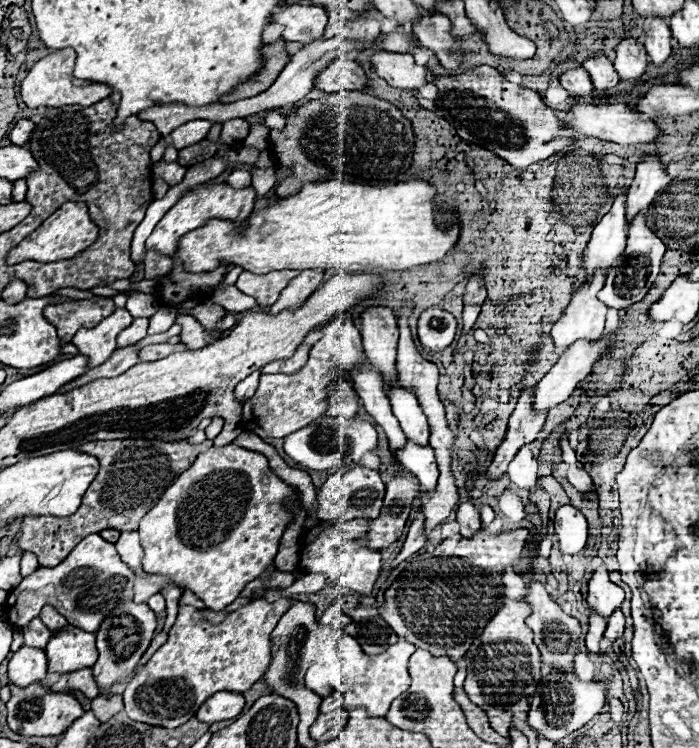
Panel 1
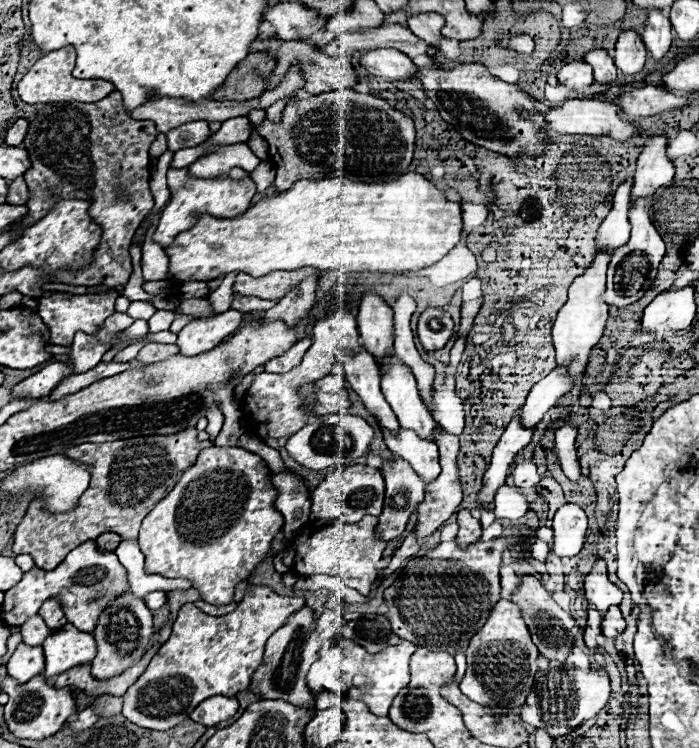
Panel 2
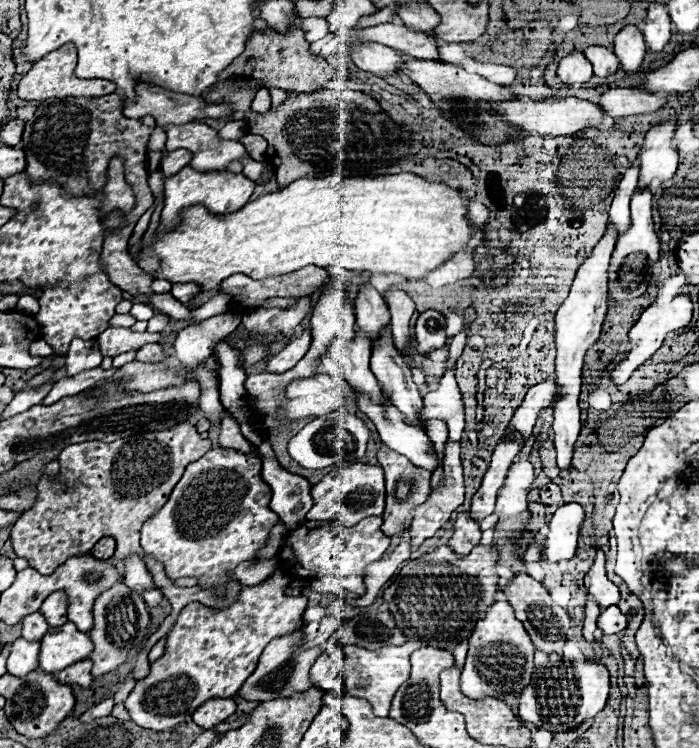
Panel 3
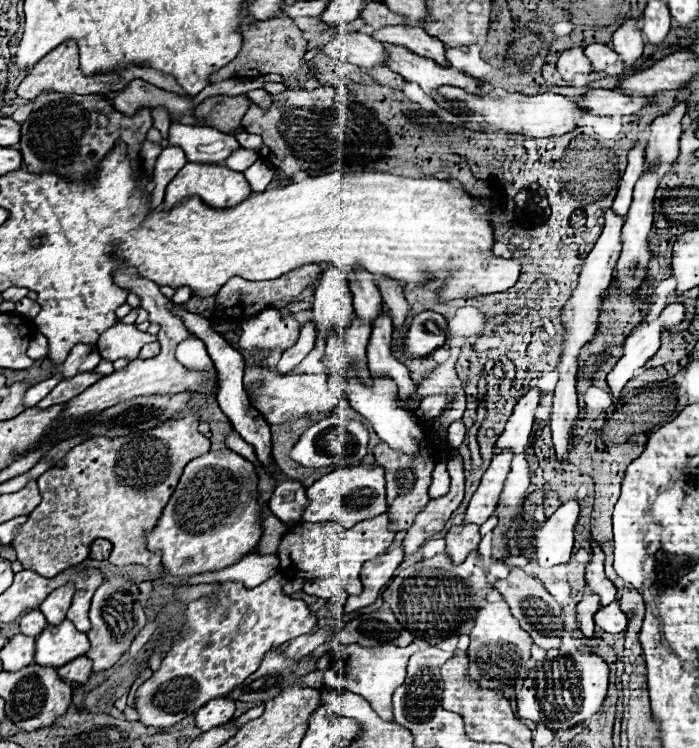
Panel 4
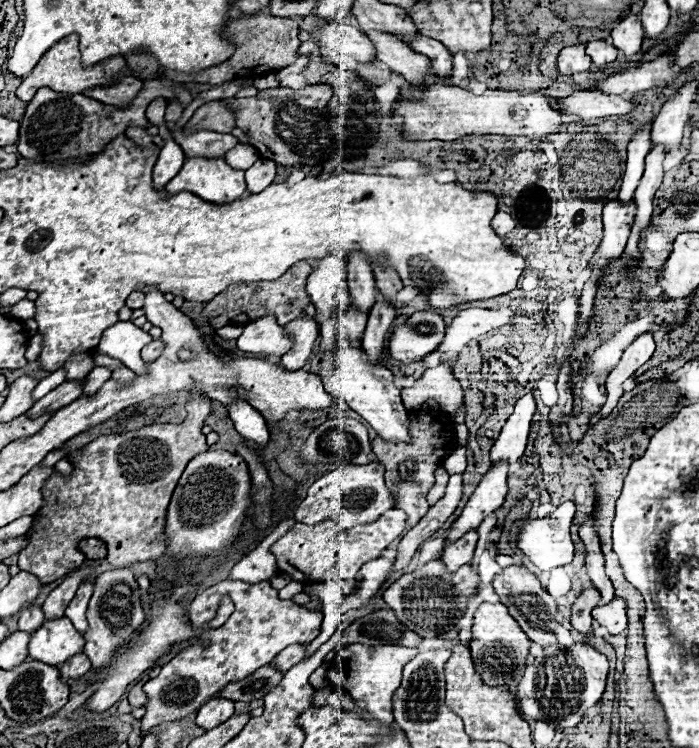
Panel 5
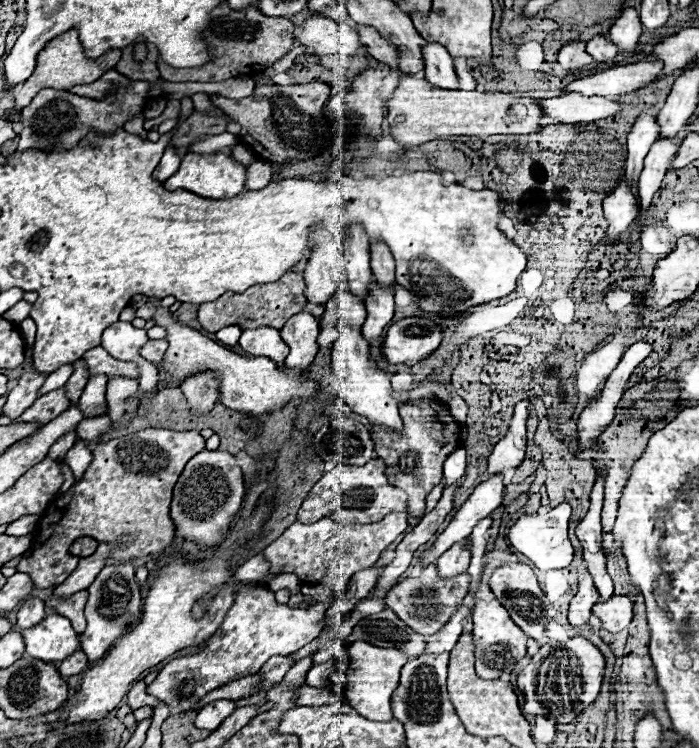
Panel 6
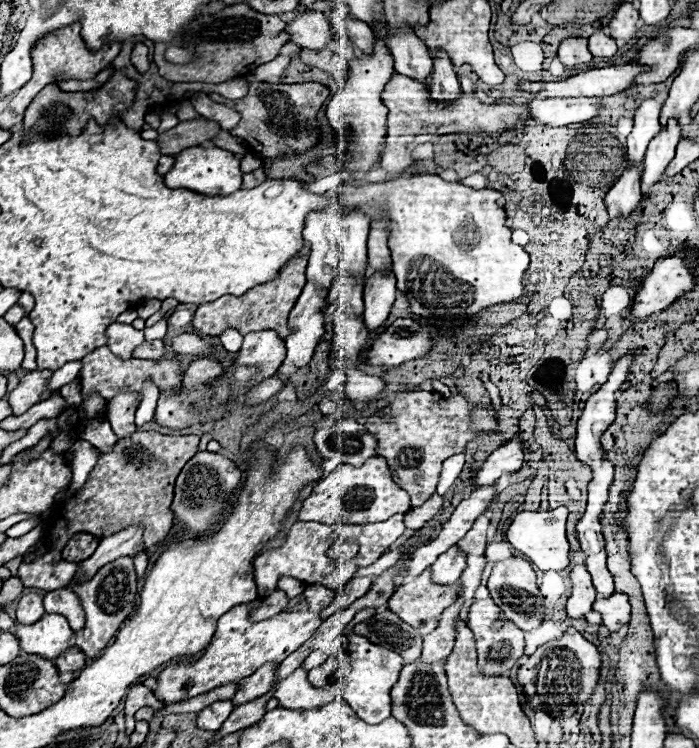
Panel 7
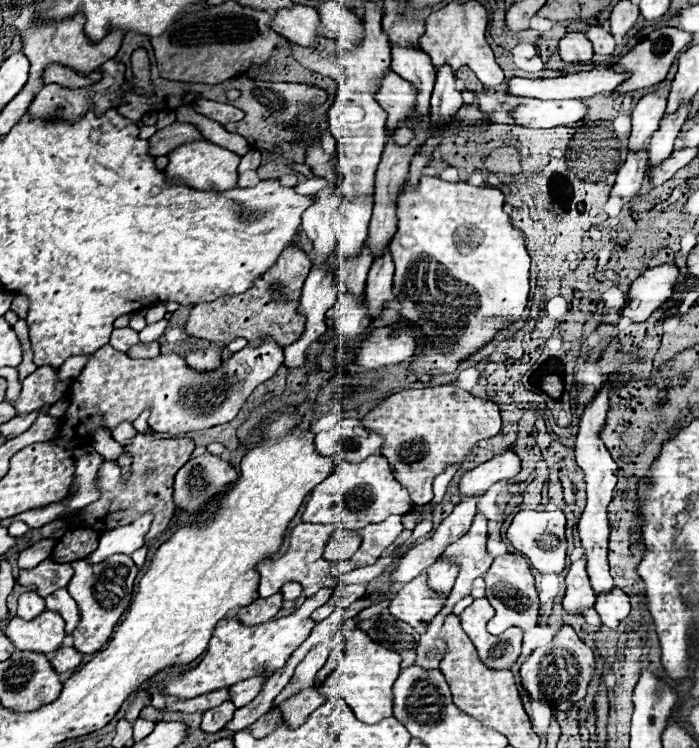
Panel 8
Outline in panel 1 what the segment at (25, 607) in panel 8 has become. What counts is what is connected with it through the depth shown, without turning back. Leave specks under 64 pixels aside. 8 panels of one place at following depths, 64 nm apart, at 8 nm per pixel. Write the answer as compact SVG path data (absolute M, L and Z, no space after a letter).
M34 618L28 626L22 628L24 630L24 644L30 648L46 648L46 642L50 642L52 632L42 624L40 618Z

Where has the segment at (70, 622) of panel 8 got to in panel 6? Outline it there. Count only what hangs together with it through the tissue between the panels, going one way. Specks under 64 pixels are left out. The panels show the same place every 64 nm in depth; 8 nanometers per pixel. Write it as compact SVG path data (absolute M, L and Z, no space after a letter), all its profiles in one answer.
M78 592L66 600L56 600L56 610L58 614L66 616L72 620L74 630L80 634L86 628L86 620L84 620L84 594Z

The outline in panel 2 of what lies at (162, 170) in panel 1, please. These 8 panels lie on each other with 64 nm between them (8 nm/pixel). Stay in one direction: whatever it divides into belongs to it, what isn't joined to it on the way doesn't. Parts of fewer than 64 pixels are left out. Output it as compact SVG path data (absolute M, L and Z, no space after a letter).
M168 168L168 188L172 194L170 202L166 210L162 210L156 232L152 234L152 240L162 248L168 248L180 232L190 230L202 214L210 214L216 218L236 218L244 214L252 206L252 196L256 194L256 186L250 178L190 178L186 168Z

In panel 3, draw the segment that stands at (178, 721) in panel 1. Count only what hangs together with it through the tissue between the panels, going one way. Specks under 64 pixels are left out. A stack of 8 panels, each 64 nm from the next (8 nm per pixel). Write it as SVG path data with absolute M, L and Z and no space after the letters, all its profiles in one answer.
M276 570L268 582L262 582L258 586L242 586L238 602L234 602L226 610L214 612L200 602L190 602L188 606L184 606L174 628L168 634L164 654L150 664L150 674L138 680L134 690L124 700L130 720L142 728L162 732L180 724L182 716L190 716L202 702L210 698L232 698L242 688L246 678L256 670L258 658L266 648L266 644L280 634L288 634L296 630L298 624L302 622L302 614L306 610L308 598L286 596L284 586L288 586L288 574Z

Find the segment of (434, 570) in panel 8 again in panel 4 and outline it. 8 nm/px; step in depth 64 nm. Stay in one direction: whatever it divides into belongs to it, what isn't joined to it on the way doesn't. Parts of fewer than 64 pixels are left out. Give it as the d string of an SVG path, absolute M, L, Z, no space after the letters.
M456 524L446 534L446 552L454 564L466 560L466 556L478 548L480 532L476 524Z

